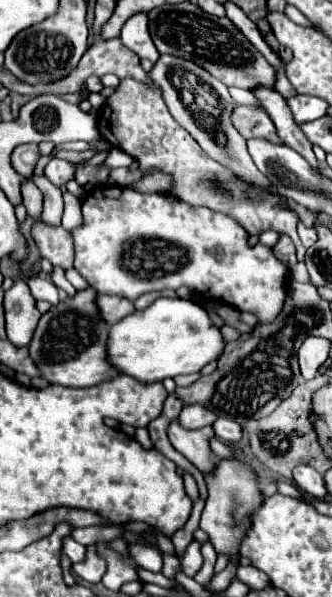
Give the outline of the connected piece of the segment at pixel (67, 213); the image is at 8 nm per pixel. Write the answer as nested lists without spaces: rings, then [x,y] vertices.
[[[64,191],[64,217],[62,217],[62,227],[72,231],[82,223],[82,213],[80,213],[80,199],[74,197],[70,191]]]

